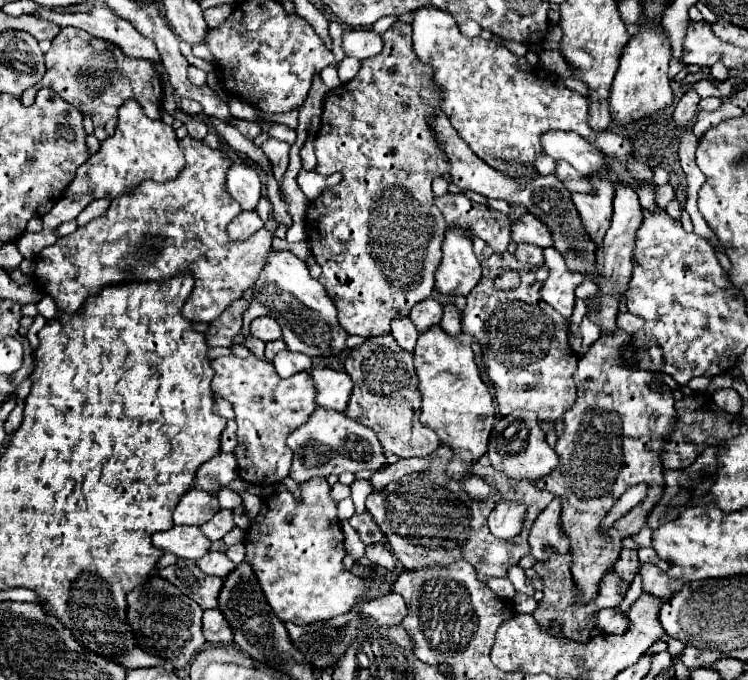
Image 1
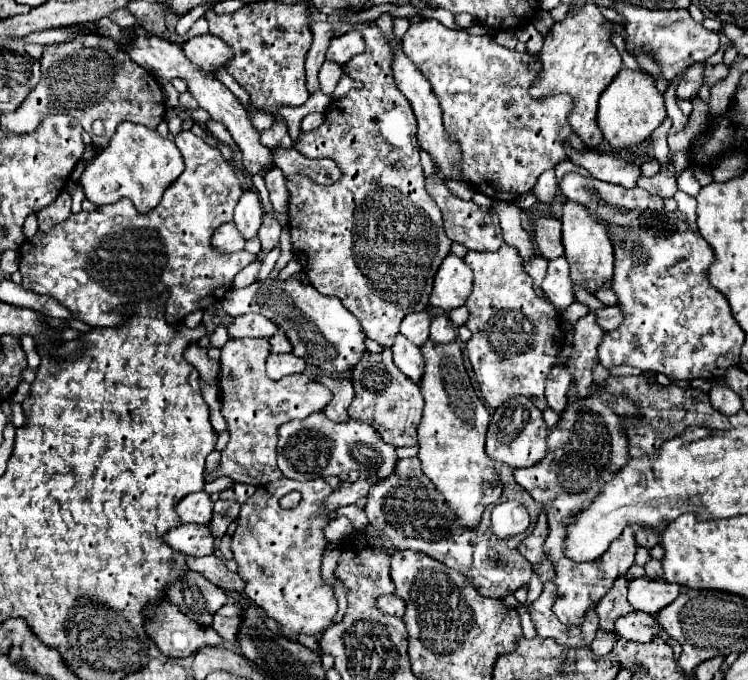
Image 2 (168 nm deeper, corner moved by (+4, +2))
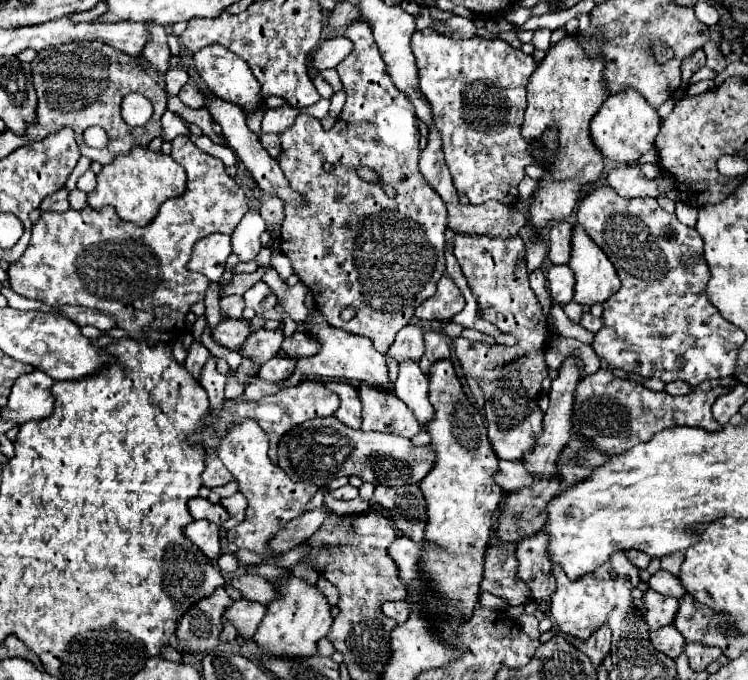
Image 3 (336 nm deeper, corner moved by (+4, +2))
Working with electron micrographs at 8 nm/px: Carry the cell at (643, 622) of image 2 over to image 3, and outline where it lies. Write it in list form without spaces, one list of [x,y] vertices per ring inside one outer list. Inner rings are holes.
[[[674,625],[672,627],[660,627],[658,631],[654,631],[654,629],[650,629],[650,643],[658,649],[658,651],[662,651],[662,653],[666,653],[668,657],[678,657],[682,651],[684,651],[684,645],[686,645],[686,641],[682,639],[682,635],[674,629]]]

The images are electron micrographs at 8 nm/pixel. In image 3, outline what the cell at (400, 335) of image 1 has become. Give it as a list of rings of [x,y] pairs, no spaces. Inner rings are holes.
[[[406,359],[406,363],[400,363],[398,367],[400,373],[394,383],[394,393],[414,411],[416,419],[424,427],[434,415],[434,409],[428,401],[428,375],[414,359]]]

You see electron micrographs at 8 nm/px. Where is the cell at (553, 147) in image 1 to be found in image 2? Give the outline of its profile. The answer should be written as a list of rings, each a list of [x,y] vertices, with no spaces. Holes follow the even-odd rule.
[[[566,147],[566,151],[570,151],[572,163],[584,167],[586,171],[590,171],[590,175],[594,179],[600,179],[606,183],[614,183],[614,185],[632,189],[632,187],[636,187],[638,175],[642,175],[640,165],[624,161],[622,157],[594,153],[594,151],[574,151],[572,147]]]

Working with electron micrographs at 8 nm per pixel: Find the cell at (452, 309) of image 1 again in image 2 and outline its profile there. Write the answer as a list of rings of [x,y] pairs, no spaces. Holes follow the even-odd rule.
[[[438,315],[438,317],[432,319],[432,325],[430,325],[430,341],[442,343],[442,345],[456,341],[456,329],[450,323],[448,317]]]

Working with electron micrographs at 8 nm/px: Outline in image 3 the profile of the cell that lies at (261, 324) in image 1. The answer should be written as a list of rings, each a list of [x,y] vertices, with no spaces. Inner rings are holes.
[[[224,319],[212,331],[212,337],[220,345],[224,345],[224,347],[234,351],[234,349],[238,349],[242,345],[242,341],[246,339],[246,335],[250,335],[250,331],[252,331],[252,325],[246,319]]]

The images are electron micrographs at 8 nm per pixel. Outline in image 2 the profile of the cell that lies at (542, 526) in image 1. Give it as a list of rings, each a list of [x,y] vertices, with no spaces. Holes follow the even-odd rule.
[[[542,511],[540,517],[538,517],[536,527],[534,527],[534,531],[532,531],[532,535],[528,535],[528,537],[520,543],[520,547],[518,547],[518,551],[522,553],[522,557],[532,563],[532,567],[534,567],[534,571],[538,573],[538,577],[540,577],[542,583],[552,581],[552,577],[554,577],[550,569],[544,569],[544,567],[546,567],[546,565],[544,565],[544,557],[546,557],[546,555],[544,555],[544,551],[542,551],[542,545],[544,545],[546,535],[548,535],[548,523],[546,523],[546,513]]]

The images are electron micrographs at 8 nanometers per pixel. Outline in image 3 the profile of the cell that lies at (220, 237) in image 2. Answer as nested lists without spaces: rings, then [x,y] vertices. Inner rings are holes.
[[[208,235],[194,245],[188,269],[204,273],[210,281],[220,281],[228,255],[232,253],[230,235]]]

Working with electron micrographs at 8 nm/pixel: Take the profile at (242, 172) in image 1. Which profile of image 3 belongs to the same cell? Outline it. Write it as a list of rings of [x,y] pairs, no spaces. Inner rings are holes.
[[[248,211],[232,233],[232,251],[240,261],[252,261],[260,251],[260,235],[266,231],[264,219],[258,211]]]

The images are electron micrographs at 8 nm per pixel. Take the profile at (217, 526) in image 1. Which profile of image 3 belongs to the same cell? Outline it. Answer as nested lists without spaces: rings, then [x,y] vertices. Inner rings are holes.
[[[240,493],[230,495],[230,497],[224,497],[220,503],[222,503],[222,507],[226,507],[226,511],[230,515],[228,521],[220,525],[222,531],[228,531],[228,529],[232,529],[232,527],[236,527],[238,523],[244,521],[244,511],[246,511],[246,505],[248,503],[246,503],[246,499]]]

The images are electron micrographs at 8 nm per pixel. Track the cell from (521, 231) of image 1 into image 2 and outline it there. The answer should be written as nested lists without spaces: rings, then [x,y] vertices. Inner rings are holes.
[[[540,217],[534,223],[534,243],[538,247],[538,251],[542,253],[544,259],[552,261],[564,255],[564,247],[562,247],[562,223],[558,219],[550,219],[550,217]]]

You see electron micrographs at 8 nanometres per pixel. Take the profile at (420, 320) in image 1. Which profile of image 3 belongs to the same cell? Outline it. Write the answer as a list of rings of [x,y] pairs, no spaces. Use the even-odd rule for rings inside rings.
[[[408,323],[402,327],[402,331],[396,333],[396,341],[390,345],[388,355],[394,357],[396,361],[404,359],[420,359],[424,353],[424,339],[422,339],[422,329],[416,323]]]

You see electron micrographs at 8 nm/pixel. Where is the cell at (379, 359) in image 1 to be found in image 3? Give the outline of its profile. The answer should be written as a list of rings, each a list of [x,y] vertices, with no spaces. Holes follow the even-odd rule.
[[[362,383],[358,395],[362,401],[362,431],[382,431],[406,439],[420,433],[422,427],[418,419],[414,419],[414,413],[408,411],[406,403],[402,403],[396,393]]]

